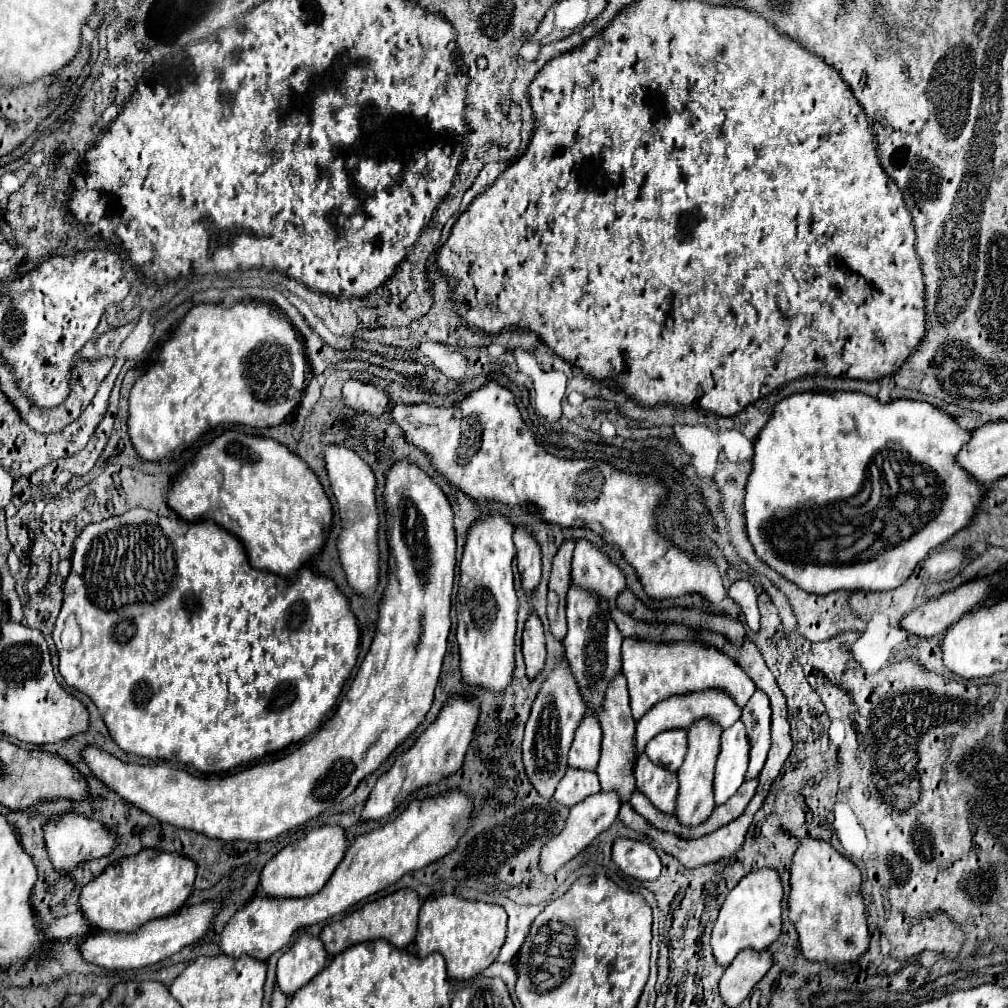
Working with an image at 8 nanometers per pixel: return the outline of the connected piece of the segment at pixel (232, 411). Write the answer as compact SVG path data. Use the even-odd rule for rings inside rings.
M243 302L229 308L223 308L221 304L197 304L161 346L157 364L131 388L127 426L133 448L143 460L165 460L179 454L203 432L219 424L243 424L255 428L281 424L301 400L305 368L303 340L281 310L275 312L269 304Z

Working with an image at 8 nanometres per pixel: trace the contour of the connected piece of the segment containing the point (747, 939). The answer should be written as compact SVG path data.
M759 868L739 880L739 884L727 894L711 934L711 948L721 966L729 966L729 962L733 962L733 958L745 948L765 950L779 938L781 900L781 876L773 868Z

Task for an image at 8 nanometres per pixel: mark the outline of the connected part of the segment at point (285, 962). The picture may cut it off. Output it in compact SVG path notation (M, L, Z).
M301 934L277 962L277 984L291 996L309 984L327 964L327 950L315 936Z

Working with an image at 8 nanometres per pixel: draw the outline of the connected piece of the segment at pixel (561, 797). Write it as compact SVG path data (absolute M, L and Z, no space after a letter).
M569 768L565 772L565 776L561 778L561 782L557 784L555 790L555 800L563 806L575 806L577 802L581 802L583 798L597 794L599 788L599 780L597 774L591 770L577 770L577 768Z

